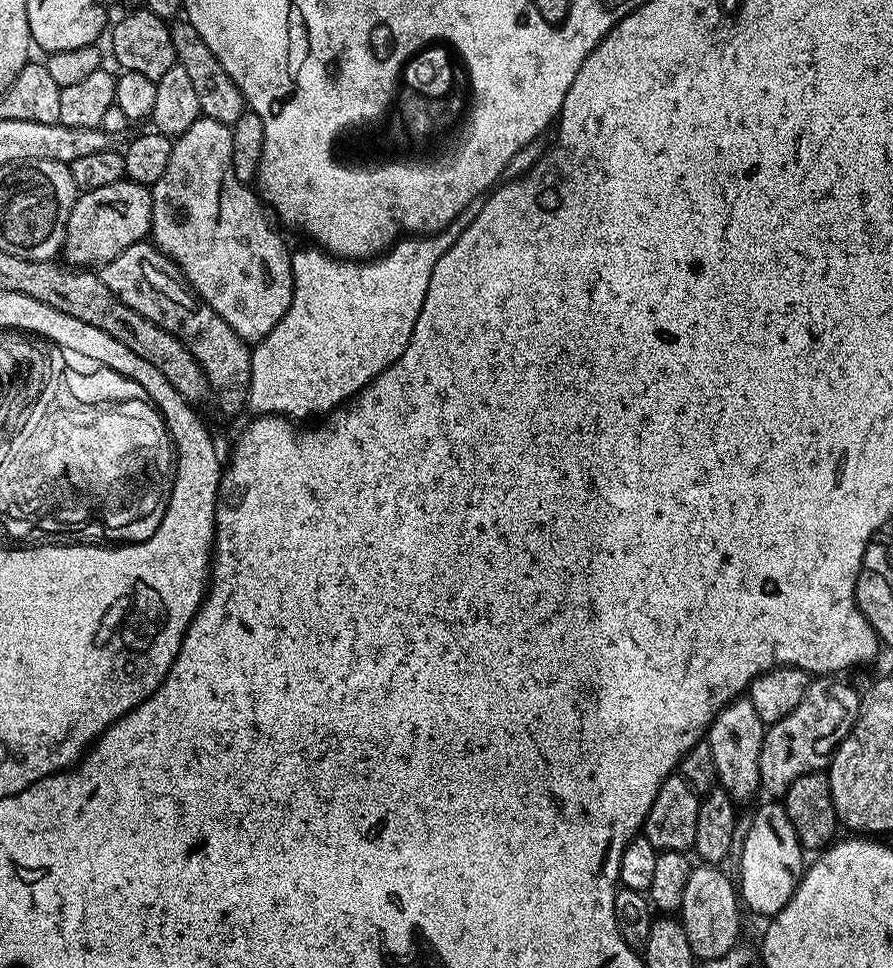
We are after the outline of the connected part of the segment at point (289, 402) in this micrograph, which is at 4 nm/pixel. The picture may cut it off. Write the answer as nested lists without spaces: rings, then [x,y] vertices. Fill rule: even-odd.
[[[448,230],[448,231],[445,231],[445,232],[444,232],[444,233],[443,233],[443,236],[441,236],[441,235],[438,235],[438,234],[436,234],[436,235],[433,235],[433,236],[432,236],[432,237],[431,237],[431,238],[404,238],[404,239],[401,239],[401,240],[400,240],[400,241],[399,241],[399,244],[398,244],[398,246],[396,246],[396,247],[393,247],[393,248],[392,248],[392,249],[391,249],[391,252],[390,252],[390,254],[384,254],[384,255],[381,255],[381,256],[380,256],[380,257],[379,257],[379,259],[377,259],[377,260],[376,260],[376,261],[375,261],[375,262],[348,262],[348,263],[345,263],[345,264],[344,264],[344,265],[343,265],[343,266],[344,266],[344,267],[345,267],[345,268],[344,268],[344,272],[340,272],[340,273],[338,273],[338,274],[337,274],[337,276],[336,276],[336,264],[337,264],[337,261],[336,261],[336,260],[335,260],[335,259],[333,259],[333,257],[332,257],[332,256],[331,256],[331,255],[328,255],[328,254],[321,254],[321,253],[320,253],[320,252],[319,252],[319,251],[316,251],[316,252],[317,252],[317,253],[316,253],[316,252],[300,252],[300,253],[298,253],[298,254],[297,254],[297,253],[295,253],[295,255],[293,255],[293,256],[292,256],[292,270],[293,270],[293,273],[294,273],[294,295],[293,295],[293,298],[292,298],[292,301],[291,301],[291,302],[290,302],[290,306],[289,306],[289,307],[288,307],[288,309],[287,309],[287,310],[286,310],[286,314],[285,314],[285,315],[284,315],[284,317],[283,317],[283,318],[282,318],[282,322],[278,322],[278,326],[276,326],[276,327],[275,327],[275,328],[274,328],[274,330],[273,330],[273,331],[272,331],[272,333],[270,333],[270,335],[269,335],[269,336],[267,336],[267,337],[266,337],[266,338],[265,338],[265,340],[262,340],[262,341],[259,341],[259,343],[257,343],[257,344],[256,344],[256,345],[255,345],[255,347],[253,347],[253,348],[252,348],[252,349],[251,349],[251,354],[252,354],[252,378],[253,378],[253,381],[256,381],[256,383],[253,383],[253,385],[252,385],[252,387],[251,387],[251,389],[250,389],[250,396],[251,396],[251,399],[252,399],[252,400],[253,400],[253,401],[254,401],[254,404],[255,404],[255,400],[256,400],[256,404],[257,404],[257,406],[258,406],[258,407],[260,407],[260,408],[280,408],[280,412],[281,412],[281,413],[279,413],[279,415],[280,415],[280,416],[281,416],[281,417],[284,417],[284,418],[291,418],[291,419],[292,419],[292,420],[293,420],[293,421],[296,421],[296,420],[304,420],[304,419],[306,419],[306,418],[307,418],[307,416],[312,416],[312,415],[314,415],[314,414],[315,414],[315,412],[324,412],[324,411],[326,411],[326,410],[327,410],[327,408],[328,408],[328,404],[329,404],[329,406],[330,406],[330,407],[332,407],[332,408],[336,408],[336,407],[338,407],[338,406],[339,406],[339,404],[340,404],[340,403],[342,403],[342,404],[341,404],[341,405],[343,405],[343,404],[344,404],[344,403],[345,403],[345,402],[348,402],[348,401],[351,401],[351,400],[352,400],[352,399],[353,399],[353,397],[355,397],[355,396],[356,396],[356,395],[357,395],[357,394],[359,394],[359,393],[361,393],[361,392],[363,392],[363,391],[364,391],[364,389],[365,389],[365,388],[367,388],[367,387],[368,387],[368,385],[369,385],[369,384],[371,384],[371,383],[373,383],[373,381],[375,381],[375,379],[376,379],[376,377],[377,377],[377,376],[379,376],[379,375],[380,375],[380,374],[381,374],[381,373],[383,373],[383,372],[385,372],[385,371],[387,371],[387,369],[388,369],[388,368],[390,368],[390,367],[392,367],[392,365],[393,365],[393,364],[395,364],[395,363],[396,363],[396,361],[397,361],[397,360],[399,360],[399,359],[400,359],[400,354],[401,354],[401,352],[405,352],[405,351],[406,351],[406,350],[407,350],[407,349],[408,349],[408,343],[409,343],[409,342],[410,342],[410,338],[411,338],[411,336],[412,336],[412,331],[413,331],[413,330],[414,330],[414,326],[415,326],[415,325],[416,325],[416,323],[417,323],[417,322],[418,322],[418,312],[420,312],[420,311],[421,311],[421,310],[422,310],[422,302],[423,302],[423,301],[424,301],[424,290],[425,290],[425,289],[426,289],[426,288],[428,288],[428,287],[429,287],[429,286],[430,286],[430,274],[434,274],[434,268],[435,268],[435,264],[436,264],[436,263],[437,263],[437,262],[438,262],[438,260],[439,260],[439,259],[440,259],[440,258],[441,258],[441,256],[442,256],[442,255],[444,255],[444,254],[446,254],[446,252],[447,252],[447,250],[448,250],[448,249],[450,249],[450,247],[452,247],[452,245],[453,245],[453,244],[455,244],[455,242],[456,242],[456,240],[457,240],[457,237],[458,237],[458,236],[457,236],[457,233],[456,233],[456,232],[454,232],[454,233],[452,233],[452,230]],[[312,384],[340,384],[340,385],[338,385],[338,386],[337,386],[337,388],[336,388],[336,392],[332,392],[332,393],[330,393],[330,394],[329,394],[329,396],[328,396],[328,404],[327,404],[327,402],[326,402],[326,401],[324,401],[324,400],[320,400],[320,396],[319,396],[319,394],[318,394],[318,393],[316,393],[316,392],[312,392]]]

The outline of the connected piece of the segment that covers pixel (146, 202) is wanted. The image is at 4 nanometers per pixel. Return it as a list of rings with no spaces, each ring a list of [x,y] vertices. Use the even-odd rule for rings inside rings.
[[[117,182],[111,186],[88,190],[77,199],[72,210],[72,219],[67,225],[66,235],[62,240],[63,255],[68,255],[69,265],[96,266],[92,264],[108,264],[115,256],[123,254],[127,248],[135,246],[139,240],[147,241],[152,231],[152,194],[143,184]]]

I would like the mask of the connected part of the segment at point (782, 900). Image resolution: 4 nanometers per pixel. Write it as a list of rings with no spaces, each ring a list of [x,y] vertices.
[[[768,803],[772,804],[759,811],[762,816],[760,825],[754,830],[748,828],[742,836],[744,849],[740,852],[738,895],[747,911],[749,908],[760,916],[773,918],[787,908],[792,897],[797,895],[800,878],[806,871],[806,853],[800,847],[800,839],[796,836],[790,818],[784,813],[783,803]]]

